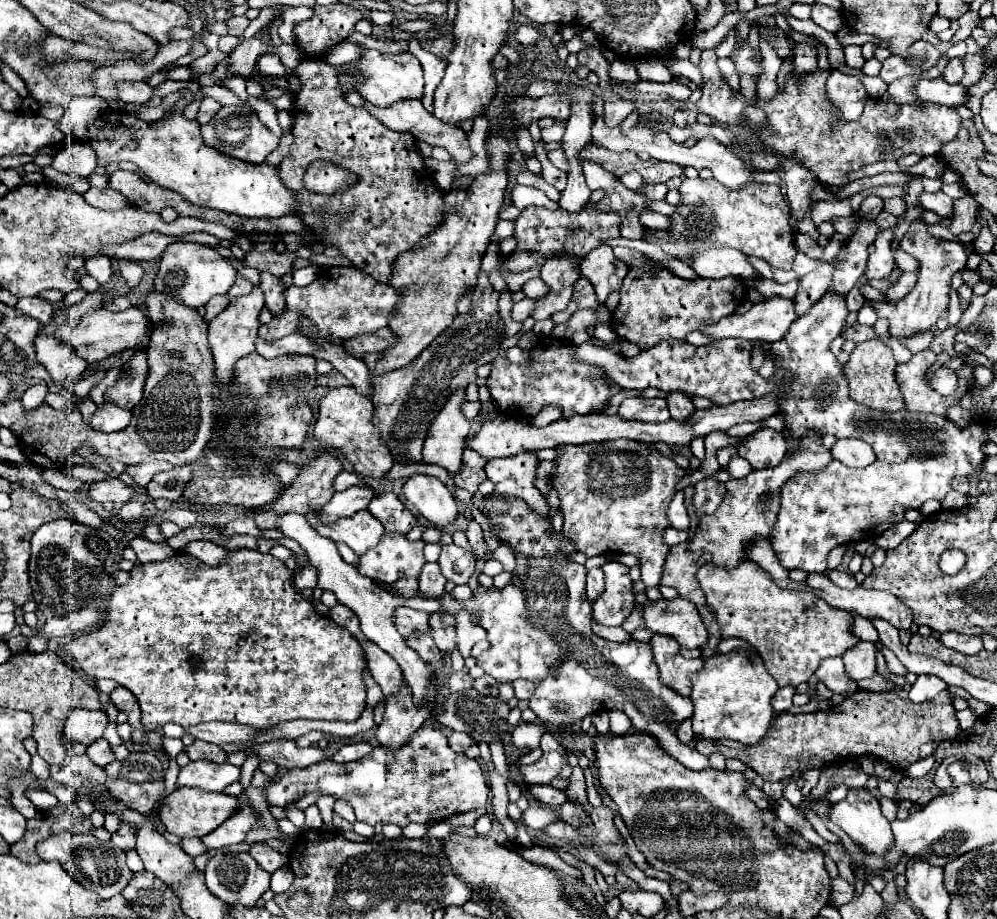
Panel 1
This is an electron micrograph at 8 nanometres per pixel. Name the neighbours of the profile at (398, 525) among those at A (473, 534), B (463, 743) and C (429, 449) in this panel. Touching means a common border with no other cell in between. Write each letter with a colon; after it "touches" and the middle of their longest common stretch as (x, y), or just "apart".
A: apart
B: apart
C: apart

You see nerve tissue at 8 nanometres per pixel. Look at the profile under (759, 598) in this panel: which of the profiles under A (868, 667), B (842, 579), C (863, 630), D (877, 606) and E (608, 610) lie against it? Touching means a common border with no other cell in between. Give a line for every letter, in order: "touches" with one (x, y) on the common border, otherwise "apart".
A: touches (850, 648)
B: apart
C: touches (851, 628)
D: touches (830, 605)
E: apart

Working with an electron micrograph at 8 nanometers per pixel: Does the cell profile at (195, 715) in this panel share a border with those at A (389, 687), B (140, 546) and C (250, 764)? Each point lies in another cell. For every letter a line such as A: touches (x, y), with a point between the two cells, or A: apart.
A: touches (365, 659)
B: touches (156, 561)
C: apart

